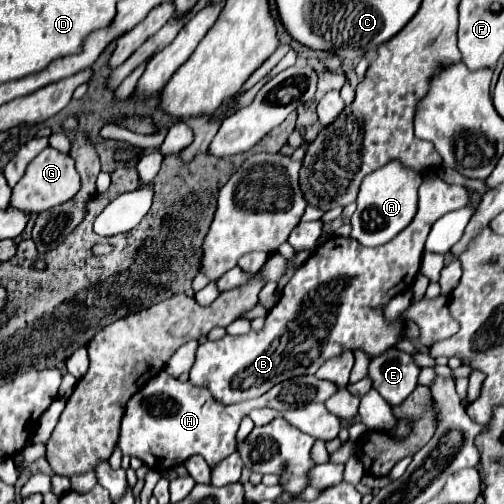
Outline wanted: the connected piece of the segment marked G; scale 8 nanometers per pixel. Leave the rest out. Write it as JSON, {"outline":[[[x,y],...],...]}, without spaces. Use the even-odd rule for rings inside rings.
{"outline":[[[46,148],[30,162],[24,178],[14,186],[10,204],[23,211],[40,213],[56,204],[68,202],[78,192],[78,188],[80,188],[80,176],[74,170],[74,160],[56,148]]]}

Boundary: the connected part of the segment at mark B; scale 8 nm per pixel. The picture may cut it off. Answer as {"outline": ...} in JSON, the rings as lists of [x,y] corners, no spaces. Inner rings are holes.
{"outline":[[[442,178],[424,180],[418,196],[414,220],[388,244],[368,248],[350,236],[328,238],[312,258],[292,274],[290,282],[282,288],[282,298],[266,314],[260,330],[252,330],[244,336],[226,334],[216,342],[208,340],[198,346],[190,382],[208,388],[214,400],[222,404],[236,404],[262,396],[282,380],[314,374],[328,358],[342,350],[362,348],[374,358],[404,336],[406,318],[420,326],[420,340],[424,346],[456,334],[458,324],[448,314],[450,299],[444,294],[434,300],[424,296],[394,322],[382,318],[382,306],[412,286],[412,276],[420,270],[424,242],[432,224],[446,212],[468,204],[468,190],[464,186],[446,184]]]}

